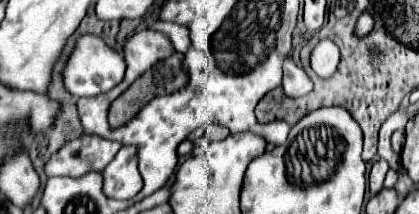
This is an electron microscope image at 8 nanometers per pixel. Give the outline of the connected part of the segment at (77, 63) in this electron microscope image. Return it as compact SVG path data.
M81 36L65 66L63 78L65 78L65 88L75 98L81 98L81 96L97 96L97 94L111 90L113 86L117 86L123 80L123 74L125 74L125 62L117 50L109 48L97 36Z

